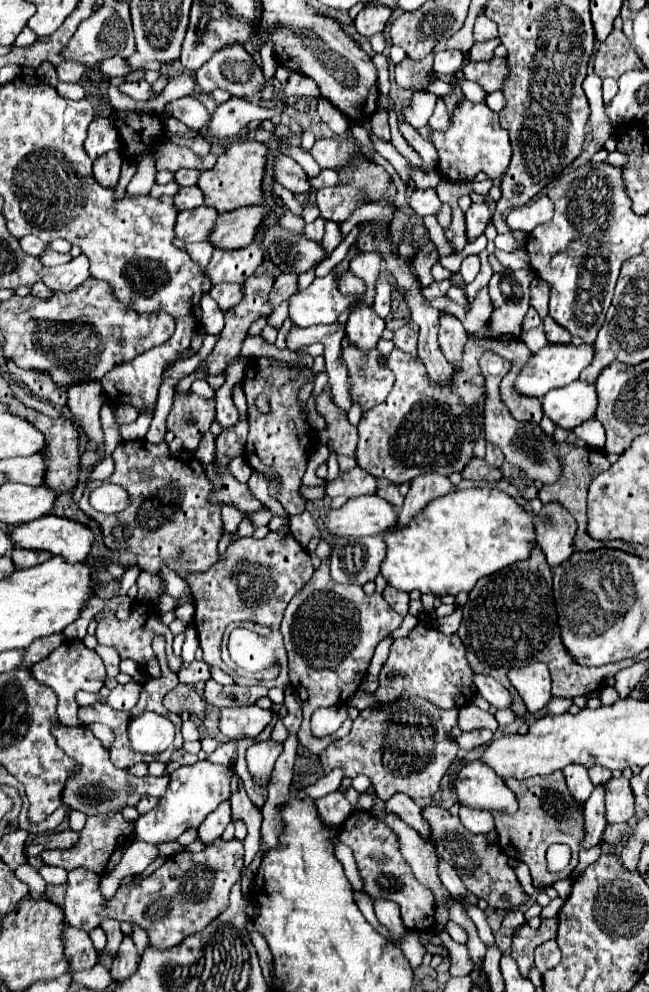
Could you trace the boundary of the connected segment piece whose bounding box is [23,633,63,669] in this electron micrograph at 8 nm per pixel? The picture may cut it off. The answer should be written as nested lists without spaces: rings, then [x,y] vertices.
[[[57,633],[57,635],[43,637],[43,639],[35,641],[35,643],[31,643],[31,645],[25,649],[27,655],[25,655],[25,663],[23,663],[23,667],[25,667],[25,669],[31,669],[33,663],[45,659],[55,647],[61,645],[61,641],[63,641],[63,633]]]

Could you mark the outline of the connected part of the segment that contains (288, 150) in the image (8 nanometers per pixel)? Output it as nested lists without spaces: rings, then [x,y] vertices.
[[[283,145],[283,153],[285,155],[289,155],[289,157],[293,157],[303,169],[305,169],[305,173],[309,175],[309,177],[317,177],[319,175],[319,167],[315,167],[315,159],[309,155],[309,153],[305,153],[305,151],[301,151],[301,147],[291,147],[291,145]]]

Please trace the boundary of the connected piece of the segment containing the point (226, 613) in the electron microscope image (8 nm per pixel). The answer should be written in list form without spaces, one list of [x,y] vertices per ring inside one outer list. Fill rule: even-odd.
[[[289,529],[271,531],[265,539],[241,537],[231,543],[225,555],[205,573],[187,573],[185,581],[195,599],[195,629],[203,647],[203,661],[225,669],[221,659],[223,629],[231,621],[255,621],[267,627],[279,627],[285,607],[293,595],[311,579],[313,565],[307,551],[293,539]],[[243,567],[243,593],[239,573]]]

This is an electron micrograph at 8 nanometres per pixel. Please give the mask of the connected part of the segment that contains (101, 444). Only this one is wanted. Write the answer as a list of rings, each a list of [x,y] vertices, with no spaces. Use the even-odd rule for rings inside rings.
[[[99,381],[73,385],[67,389],[67,407],[71,415],[77,419],[79,429],[83,429],[89,443],[95,445],[97,451],[105,449],[105,433],[99,417],[103,401],[105,401],[105,393]]]

